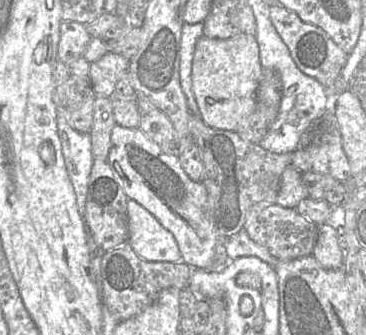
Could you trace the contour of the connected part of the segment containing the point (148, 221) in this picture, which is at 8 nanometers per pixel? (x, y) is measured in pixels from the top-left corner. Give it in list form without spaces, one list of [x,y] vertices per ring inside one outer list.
[[[134,200],[127,202],[128,245],[142,259],[175,263],[182,260],[173,234],[143,206]]]

